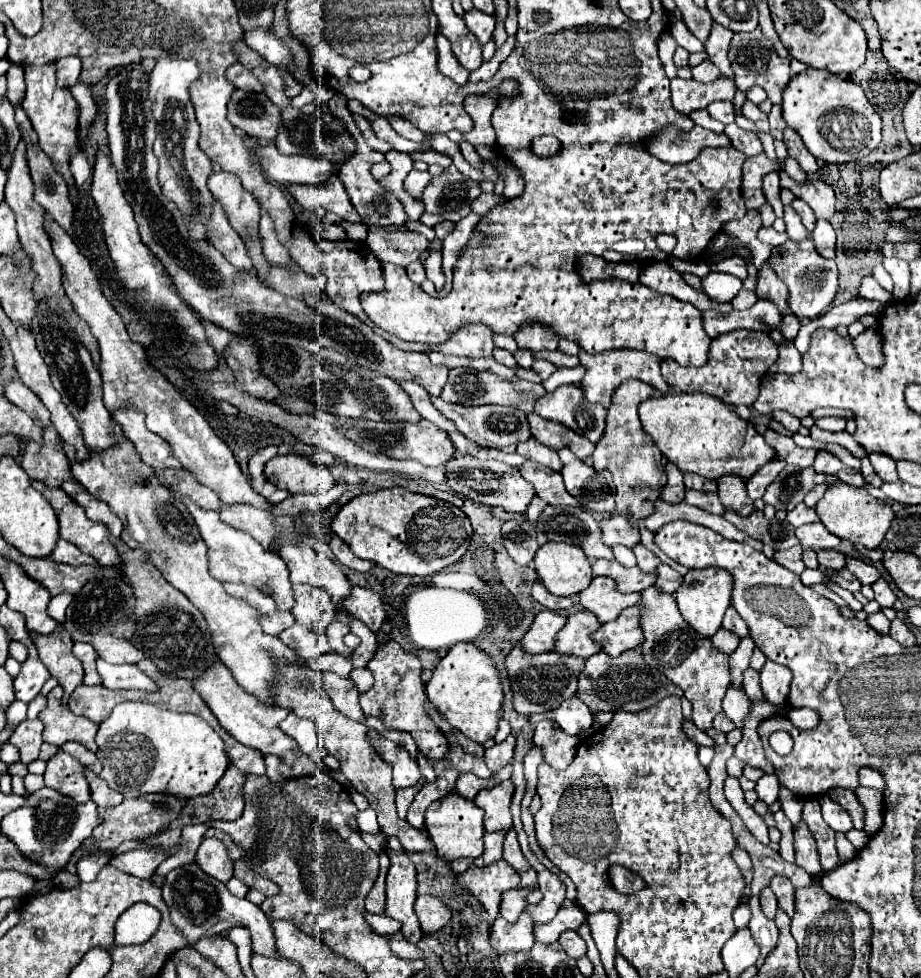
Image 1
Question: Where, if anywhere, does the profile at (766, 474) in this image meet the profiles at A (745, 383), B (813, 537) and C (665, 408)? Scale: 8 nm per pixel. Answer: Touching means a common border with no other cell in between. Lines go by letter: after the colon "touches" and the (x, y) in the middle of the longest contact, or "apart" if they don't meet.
A: apart
B: apart
C: touches (761, 466)

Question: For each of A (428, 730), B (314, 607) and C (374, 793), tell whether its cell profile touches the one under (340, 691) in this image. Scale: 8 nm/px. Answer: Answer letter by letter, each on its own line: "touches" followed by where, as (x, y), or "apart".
A: touches (360, 705)
B: apart
C: touches (332, 701)

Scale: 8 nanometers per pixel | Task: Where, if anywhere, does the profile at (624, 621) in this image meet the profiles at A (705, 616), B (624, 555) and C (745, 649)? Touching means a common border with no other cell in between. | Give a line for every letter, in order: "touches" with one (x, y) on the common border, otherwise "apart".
A: apart
B: apart
C: apart

